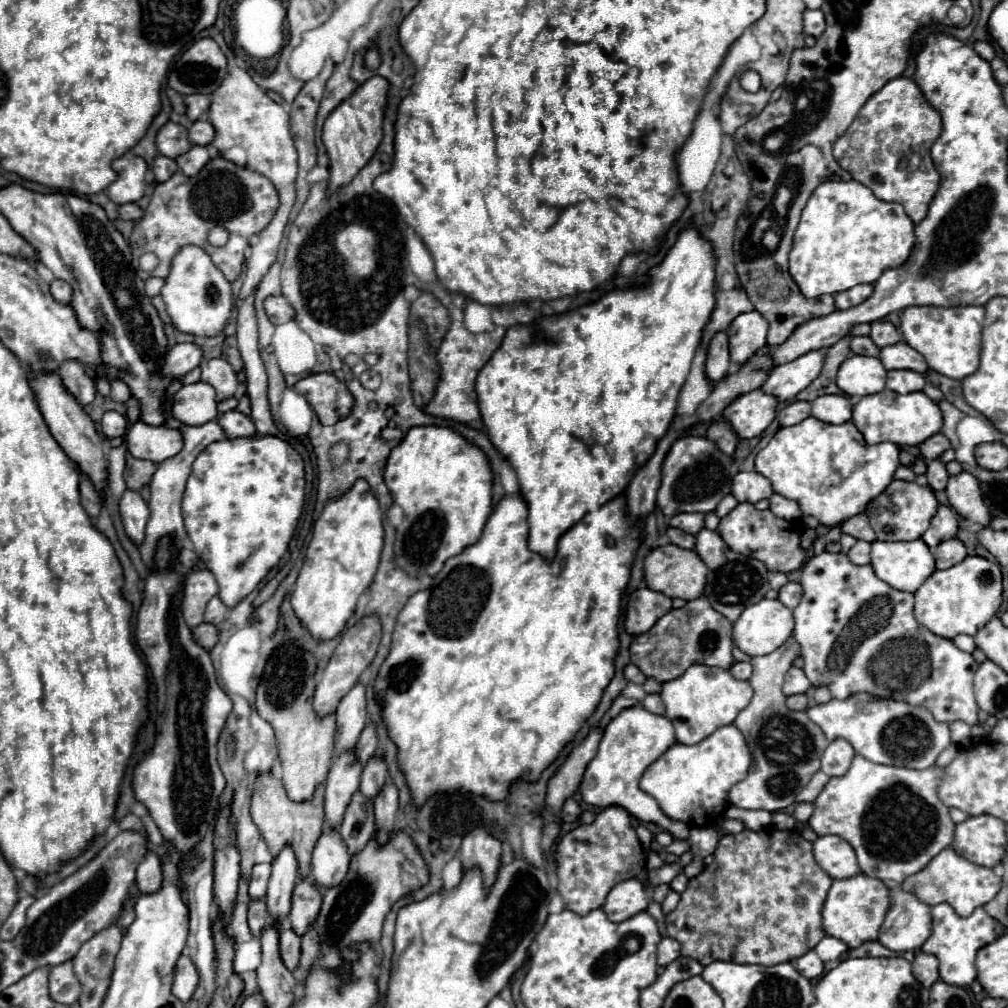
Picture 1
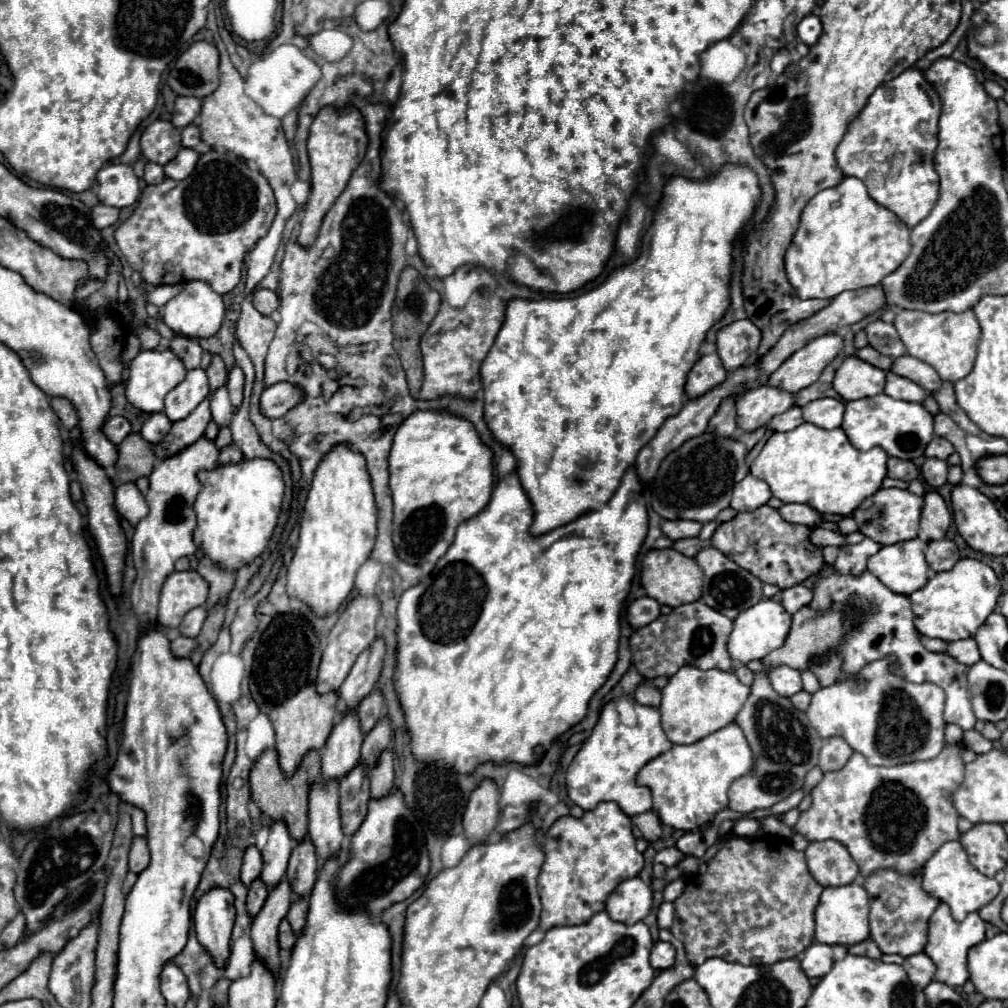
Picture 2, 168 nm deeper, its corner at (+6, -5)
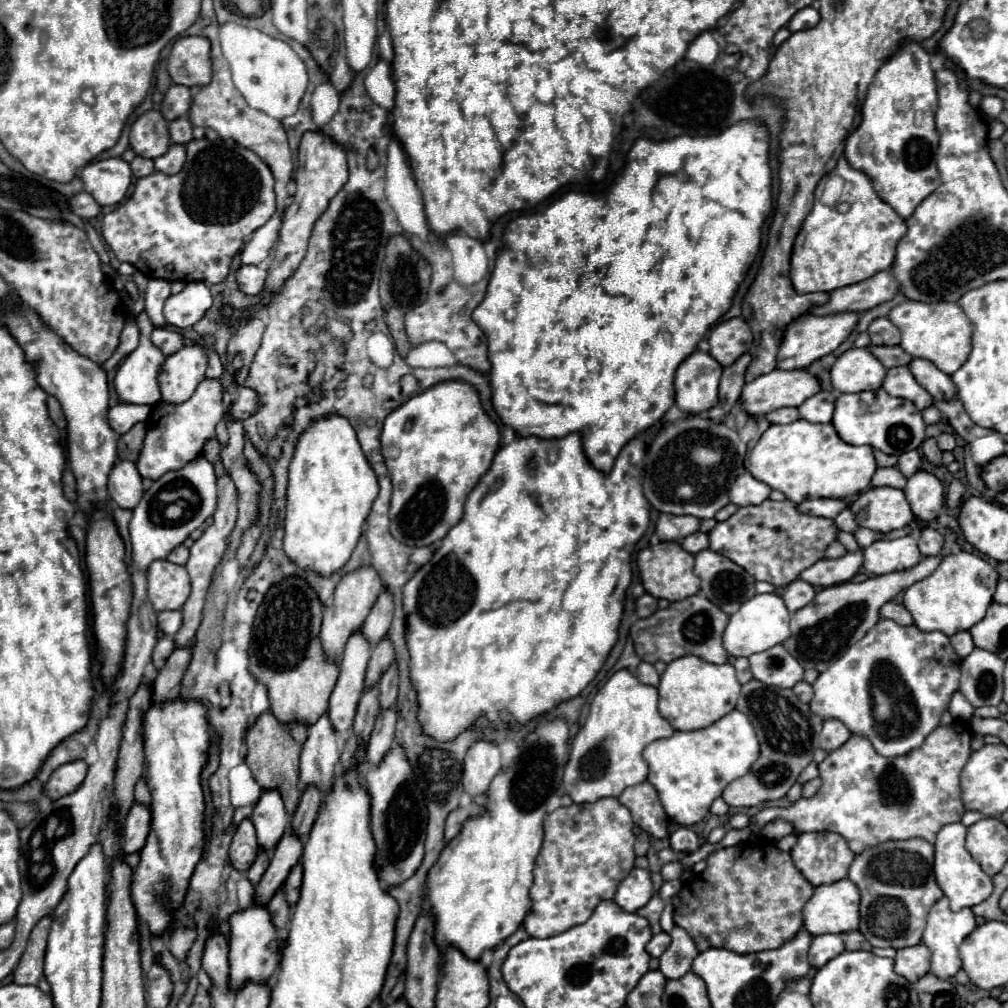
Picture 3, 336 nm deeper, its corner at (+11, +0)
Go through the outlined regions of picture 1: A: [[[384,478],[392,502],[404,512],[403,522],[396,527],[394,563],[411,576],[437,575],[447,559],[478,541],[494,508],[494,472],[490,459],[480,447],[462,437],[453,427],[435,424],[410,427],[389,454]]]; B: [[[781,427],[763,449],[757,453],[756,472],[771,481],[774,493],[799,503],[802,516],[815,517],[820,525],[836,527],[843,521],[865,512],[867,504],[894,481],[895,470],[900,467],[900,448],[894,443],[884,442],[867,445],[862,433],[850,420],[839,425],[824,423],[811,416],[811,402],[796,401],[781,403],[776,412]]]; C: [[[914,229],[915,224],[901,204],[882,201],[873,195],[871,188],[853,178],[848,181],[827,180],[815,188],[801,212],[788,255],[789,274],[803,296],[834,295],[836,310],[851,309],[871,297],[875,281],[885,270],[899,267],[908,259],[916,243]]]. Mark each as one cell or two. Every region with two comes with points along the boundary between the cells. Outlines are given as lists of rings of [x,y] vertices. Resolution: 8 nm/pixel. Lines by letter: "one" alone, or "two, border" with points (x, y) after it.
A: one
B: two, border (810, 416), (795, 424), (781, 426)
C: two, border (873, 284), (855, 284), (845, 290), (841, 290), (834, 296)

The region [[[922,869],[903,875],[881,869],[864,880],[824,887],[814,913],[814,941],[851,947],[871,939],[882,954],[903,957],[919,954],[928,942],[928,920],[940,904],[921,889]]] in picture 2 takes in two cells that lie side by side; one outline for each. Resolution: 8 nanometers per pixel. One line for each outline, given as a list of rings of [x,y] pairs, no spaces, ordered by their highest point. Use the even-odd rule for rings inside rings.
[[[881,869],[862,880],[870,901],[870,939],[884,955],[907,957],[919,954],[928,942],[928,920],[940,903],[921,889],[921,876],[922,869],[906,875]]]
[[[853,881],[843,886],[824,887],[813,917],[815,920],[814,941],[827,945],[851,947],[853,944],[870,939],[869,912],[869,895],[861,881]]]

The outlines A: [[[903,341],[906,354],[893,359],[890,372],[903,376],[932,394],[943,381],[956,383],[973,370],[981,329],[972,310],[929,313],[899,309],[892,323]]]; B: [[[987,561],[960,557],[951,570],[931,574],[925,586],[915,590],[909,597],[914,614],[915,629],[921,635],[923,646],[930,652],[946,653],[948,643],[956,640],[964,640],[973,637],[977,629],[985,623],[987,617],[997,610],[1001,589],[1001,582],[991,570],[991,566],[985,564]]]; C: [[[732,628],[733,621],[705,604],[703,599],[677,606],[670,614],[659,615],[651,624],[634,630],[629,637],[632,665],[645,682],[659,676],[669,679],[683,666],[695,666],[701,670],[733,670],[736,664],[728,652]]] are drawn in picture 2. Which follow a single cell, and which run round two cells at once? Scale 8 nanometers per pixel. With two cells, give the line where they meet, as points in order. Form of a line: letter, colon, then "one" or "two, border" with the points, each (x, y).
A: two, border (906, 353), (928, 363), (944, 380)
B: two, border (921, 635), (944, 639), (948, 642)
C: one

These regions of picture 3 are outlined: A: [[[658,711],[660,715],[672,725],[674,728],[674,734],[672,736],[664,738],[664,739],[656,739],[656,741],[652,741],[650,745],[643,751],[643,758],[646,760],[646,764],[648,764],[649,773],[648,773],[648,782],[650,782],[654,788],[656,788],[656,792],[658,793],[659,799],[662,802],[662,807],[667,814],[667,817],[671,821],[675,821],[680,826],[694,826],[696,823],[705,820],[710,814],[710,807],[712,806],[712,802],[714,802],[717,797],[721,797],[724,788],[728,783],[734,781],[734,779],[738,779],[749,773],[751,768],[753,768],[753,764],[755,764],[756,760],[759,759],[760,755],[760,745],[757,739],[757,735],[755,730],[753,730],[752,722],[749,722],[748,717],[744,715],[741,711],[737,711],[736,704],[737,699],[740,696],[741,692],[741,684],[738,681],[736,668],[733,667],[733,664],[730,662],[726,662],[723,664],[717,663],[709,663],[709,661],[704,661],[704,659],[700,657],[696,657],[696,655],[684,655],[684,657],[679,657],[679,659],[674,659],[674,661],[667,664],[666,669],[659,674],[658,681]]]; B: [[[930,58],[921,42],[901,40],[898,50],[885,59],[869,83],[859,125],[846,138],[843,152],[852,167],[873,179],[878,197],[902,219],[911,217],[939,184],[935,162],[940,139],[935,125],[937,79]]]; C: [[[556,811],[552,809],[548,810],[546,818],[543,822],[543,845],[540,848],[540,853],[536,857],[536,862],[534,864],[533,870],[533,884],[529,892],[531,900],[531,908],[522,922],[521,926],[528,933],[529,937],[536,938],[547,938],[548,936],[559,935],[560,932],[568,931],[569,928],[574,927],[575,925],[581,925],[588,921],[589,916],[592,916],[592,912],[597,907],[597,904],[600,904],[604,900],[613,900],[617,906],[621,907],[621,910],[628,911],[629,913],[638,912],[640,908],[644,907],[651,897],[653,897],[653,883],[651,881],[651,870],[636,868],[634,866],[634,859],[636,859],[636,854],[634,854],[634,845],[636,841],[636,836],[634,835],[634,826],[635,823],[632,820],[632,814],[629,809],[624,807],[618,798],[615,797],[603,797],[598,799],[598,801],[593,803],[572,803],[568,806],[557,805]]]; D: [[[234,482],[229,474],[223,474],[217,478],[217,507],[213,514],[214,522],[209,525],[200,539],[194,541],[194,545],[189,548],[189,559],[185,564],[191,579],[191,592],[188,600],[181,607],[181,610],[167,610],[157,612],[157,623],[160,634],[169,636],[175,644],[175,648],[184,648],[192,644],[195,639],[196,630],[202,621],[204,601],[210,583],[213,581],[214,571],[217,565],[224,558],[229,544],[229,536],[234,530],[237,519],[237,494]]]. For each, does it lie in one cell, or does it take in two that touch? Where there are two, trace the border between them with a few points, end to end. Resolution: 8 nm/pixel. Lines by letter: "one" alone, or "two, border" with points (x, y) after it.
A: two, border (734, 709), (718, 718), (712, 724), (702, 728), (674, 730)
B: one
C: two, border (634, 866), (620, 881), (613, 894), (613, 900)
D: two, border (181, 610), (181, 624), (178, 630), (170, 637)

